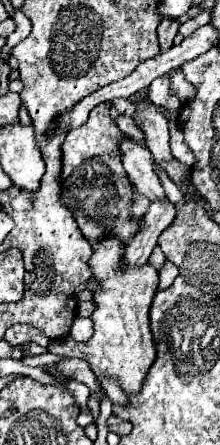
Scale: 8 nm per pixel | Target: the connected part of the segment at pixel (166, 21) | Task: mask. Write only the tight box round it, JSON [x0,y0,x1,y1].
[158,16,180,52]

